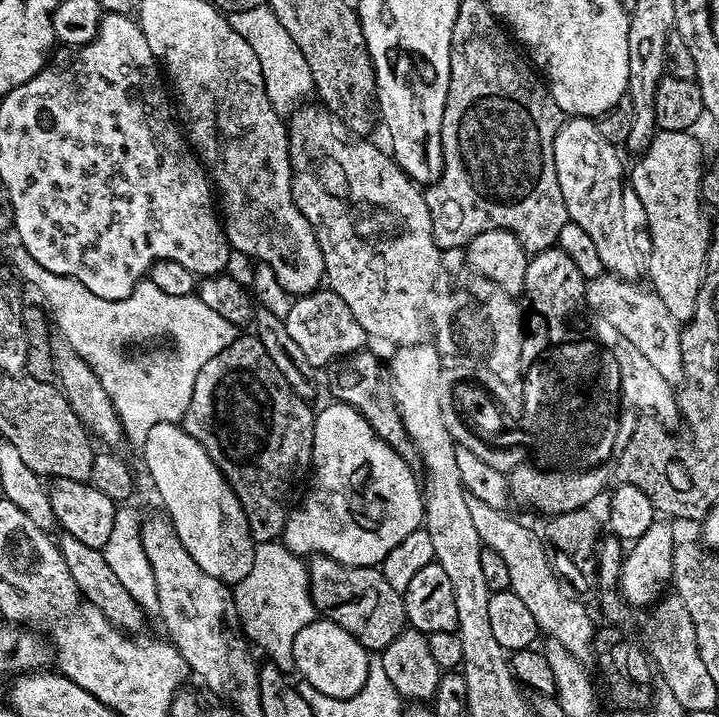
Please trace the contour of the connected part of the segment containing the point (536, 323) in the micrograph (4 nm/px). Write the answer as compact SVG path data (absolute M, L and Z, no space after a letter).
M553 246L535 253L528 261L524 281L523 297L527 298L530 312L526 314L526 333L522 342L522 364L528 368L549 346L555 334L566 326L570 316L584 303L587 279L574 261L560 247Z

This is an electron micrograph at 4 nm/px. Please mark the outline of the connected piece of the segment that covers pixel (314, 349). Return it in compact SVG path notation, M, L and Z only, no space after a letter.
M320 288L295 299L290 313L284 319L289 335L315 368L321 368L334 358L340 360L359 352L368 342L367 333L354 318L346 302L329 288Z

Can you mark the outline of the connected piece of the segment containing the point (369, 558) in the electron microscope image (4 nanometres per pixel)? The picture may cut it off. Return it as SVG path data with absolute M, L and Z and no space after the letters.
M331 402L316 412L314 446L310 477L312 489L304 500L304 508L293 507L284 527L282 543L285 548L301 558L315 555L328 556L350 568L377 567L416 528L424 522L424 498L422 484L414 473L413 465L400 457L395 448L366 422L366 418L354 406Z

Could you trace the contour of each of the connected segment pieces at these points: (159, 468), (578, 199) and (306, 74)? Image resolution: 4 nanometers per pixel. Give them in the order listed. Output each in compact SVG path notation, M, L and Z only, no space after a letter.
M179 423L159 424L146 434L146 442L142 445L144 452L144 464L148 467L148 476L156 483L156 492L164 503L163 511L169 520L172 521L174 530L186 546L190 558L210 574L210 578L218 578L222 583L235 586L246 574L250 574L250 565L254 562L254 550L256 544L250 534L250 526L246 522L246 514L234 494L234 490L226 482L226 478L214 466L210 454L186 434L186 430Z
M569 117L555 136L555 173L569 221L588 233L609 273L634 282L644 272L646 254L642 252L638 234L641 235L641 228L647 225L647 220L642 204L627 194L626 168L623 168L618 152L619 149L600 134L591 117Z
M263 6L229 15L228 21L234 30L238 30L238 34L242 34L242 38L246 38L246 42L250 42L250 50L258 54L258 66L262 66L266 94L274 110L281 114L295 112L298 106L303 105L313 95L312 75L310 66L306 66L306 58L302 58L302 50L298 50L298 45L294 38L290 38L286 26L278 22L278 14Z

